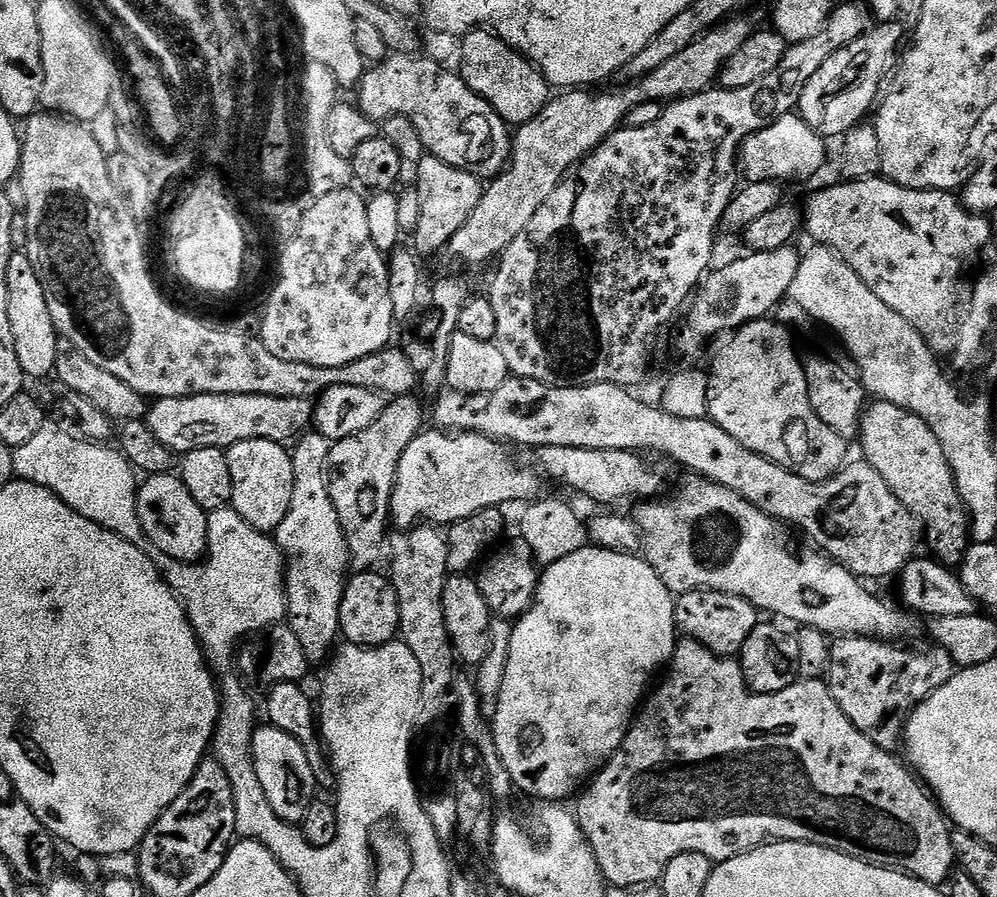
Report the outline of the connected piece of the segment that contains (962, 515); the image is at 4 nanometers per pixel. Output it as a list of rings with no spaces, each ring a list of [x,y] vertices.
[[[876,400],[864,409],[864,416],[860,420],[858,445],[864,451],[862,460],[882,476],[894,496],[918,522],[923,539],[924,536],[928,539],[928,548],[932,551],[929,553],[945,566],[958,566],[970,543],[970,517],[956,489],[949,453],[940,440],[937,429],[932,429],[924,420],[927,419],[919,412],[910,412],[899,404]]]

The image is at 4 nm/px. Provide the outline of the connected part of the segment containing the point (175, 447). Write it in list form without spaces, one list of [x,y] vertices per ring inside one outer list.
[[[254,394],[162,398],[155,401],[146,412],[146,423],[154,438],[158,438],[158,442],[162,442],[162,446],[174,454],[203,448],[227,450],[238,442],[251,440],[273,440],[276,444],[284,444],[307,433],[313,420],[314,404],[309,398],[274,398]]]

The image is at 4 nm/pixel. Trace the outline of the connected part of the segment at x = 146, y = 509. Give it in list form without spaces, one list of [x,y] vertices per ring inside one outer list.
[[[165,474],[163,476],[148,476],[139,485],[136,494],[136,509],[140,525],[144,535],[162,550],[162,554],[170,554],[170,558],[180,560],[183,564],[197,563],[208,551],[208,513],[198,502],[194,502],[194,497],[190,495],[190,490],[186,490],[184,483],[180,481],[179,475]]]

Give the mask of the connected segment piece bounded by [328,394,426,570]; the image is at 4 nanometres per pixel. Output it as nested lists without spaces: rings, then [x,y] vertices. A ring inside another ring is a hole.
[[[412,394],[398,396],[385,403],[382,414],[378,414],[378,418],[370,422],[366,430],[358,430],[358,434],[350,438],[337,440],[328,449],[328,497],[334,502],[334,510],[338,510],[338,522],[346,538],[353,569],[371,569],[380,551],[383,548],[385,551],[398,462],[406,446],[414,442],[426,424],[426,408],[414,397]]]

